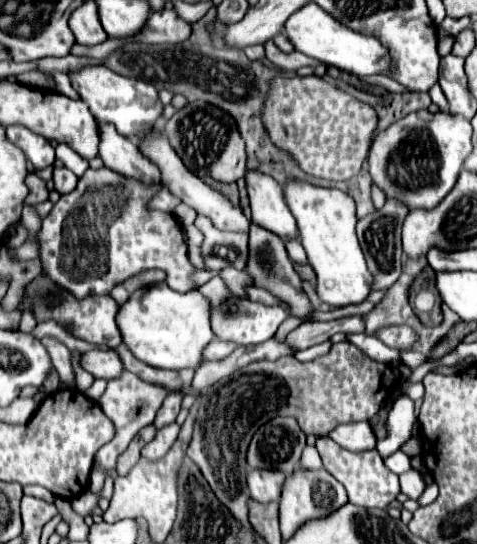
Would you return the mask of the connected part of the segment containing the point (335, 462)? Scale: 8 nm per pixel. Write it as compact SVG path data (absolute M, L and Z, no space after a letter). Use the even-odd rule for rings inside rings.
M317 437L317 451L323 459L323 467L339 481L343 483L343 487L347 489L349 501L353 505L361 505L361 507L377 507L377 509L387 509L391 501L395 501L395 497L399 495L399 477L387 469L387 465L383 463L381 455L377 453L377 449L369 449L369 451L347 451L343 447L339 447L337 443L333 443L333 439L329 437Z

